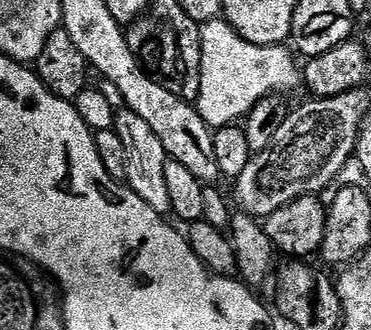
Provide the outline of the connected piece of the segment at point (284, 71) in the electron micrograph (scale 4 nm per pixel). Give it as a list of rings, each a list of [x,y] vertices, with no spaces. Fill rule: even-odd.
[[[224,18],[201,24],[201,53],[201,85],[195,107],[214,130],[240,121],[265,96],[280,93],[283,90],[280,88],[293,88],[296,84],[298,87],[303,80],[299,64],[293,61],[294,53],[288,47],[247,42]]]

